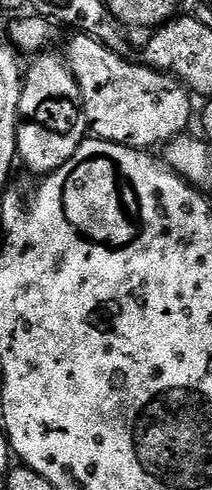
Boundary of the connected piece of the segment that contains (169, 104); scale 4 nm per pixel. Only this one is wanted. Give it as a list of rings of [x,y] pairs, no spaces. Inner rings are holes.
[[[78,32],[73,35],[73,38],[69,41],[69,53],[67,52],[67,64],[69,70],[73,72],[73,77],[79,83],[79,91],[81,92],[81,106],[85,109],[85,118],[89,121],[89,129],[91,130],[94,138],[102,141],[110,141],[111,143],[119,143],[120,145],[130,145],[133,149],[140,149],[142,151],[152,150],[152,145],[158,145],[158,147],[164,146],[166,143],[173,140],[175,137],[182,136],[186,132],[185,129],[189,125],[189,120],[194,120],[195,109],[193,113],[193,101],[194,98],[191,96],[190,90],[186,89],[176,77],[159,69],[154,69],[144,63],[138,63],[136,65],[133,61],[128,61],[125,57],[120,57],[116,48],[104,45],[103,42],[97,41],[93,37],[88,37],[83,32]]]

